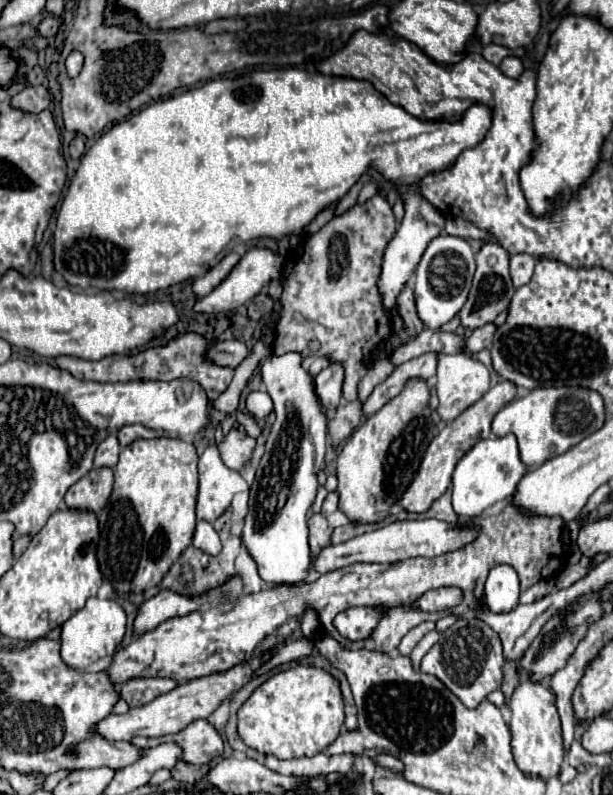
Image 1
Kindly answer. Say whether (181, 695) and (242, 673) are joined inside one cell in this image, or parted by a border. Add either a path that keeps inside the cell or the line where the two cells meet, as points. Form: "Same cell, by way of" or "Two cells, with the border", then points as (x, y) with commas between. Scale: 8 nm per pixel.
Same cell, by way of (212, 680)

